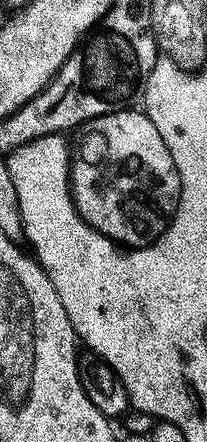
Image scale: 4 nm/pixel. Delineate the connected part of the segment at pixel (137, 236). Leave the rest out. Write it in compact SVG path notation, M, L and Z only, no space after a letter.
M143 110L97 118L83 134L71 166L71 194L81 218L124 249L148 248L165 234L181 198L181 178L167 140Z

